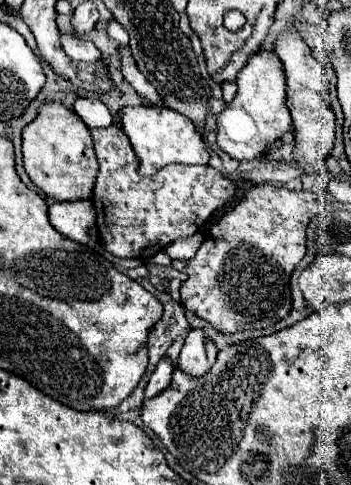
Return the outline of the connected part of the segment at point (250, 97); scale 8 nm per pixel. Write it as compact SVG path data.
M273 50L251 54L237 74L237 86L237 96L231 104L225 104L223 112L217 116L217 144L231 158L245 162L261 156L269 144L291 130L291 116L285 104L287 82L279 56Z

